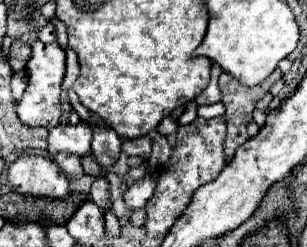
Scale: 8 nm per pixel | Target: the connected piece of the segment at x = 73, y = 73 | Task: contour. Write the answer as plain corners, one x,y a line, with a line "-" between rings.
67,46
65,52
67,52
67,74
65,74
65,80
63,80
63,90
67,92
79,76
79,62
77,62
77,54
71,46

